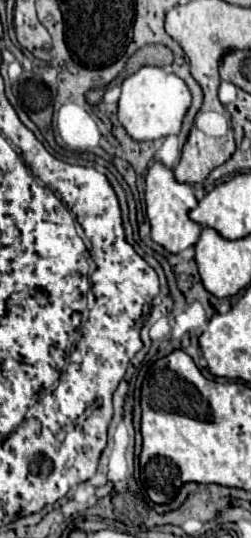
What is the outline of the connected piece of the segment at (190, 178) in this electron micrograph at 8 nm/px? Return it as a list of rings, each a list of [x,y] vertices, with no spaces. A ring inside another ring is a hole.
[[[193,128],[187,144],[183,146],[183,156],[179,166],[173,170],[175,178],[185,184],[203,182],[209,172],[223,162],[227,162],[235,152],[233,130],[223,138],[209,138],[201,130]]]

